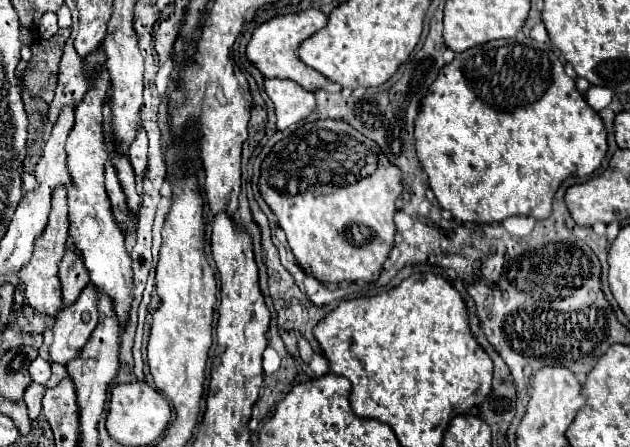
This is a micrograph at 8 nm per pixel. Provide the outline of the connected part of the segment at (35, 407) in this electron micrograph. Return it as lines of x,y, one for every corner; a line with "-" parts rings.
31,382
31,386
23,394
23,400
27,404
27,410
29,410
29,418
31,420
35,420
41,414
41,398
43,398
43,392
45,392
45,388
41,384

